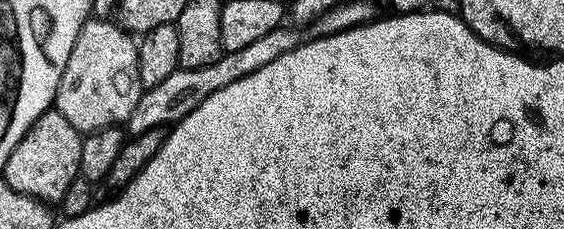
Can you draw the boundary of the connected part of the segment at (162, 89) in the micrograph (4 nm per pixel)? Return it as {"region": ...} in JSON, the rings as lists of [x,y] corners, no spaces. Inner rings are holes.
{"region":[[[280,28],[269,32],[269,36],[261,36],[261,40],[253,40],[253,44],[249,44],[249,48],[241,48],[228,53],[205,68],[178,69],[173,72],[173,76],[161,80],[161,84],[146,87],[137,100],[137,108],[133,108],[131,113],[130,133],[137,135],[146,130],[163,128],[168,124],[179,122],[185,116],[189,116],[189,112],[193,112],[193,108],[197,108],[197,104],[201,104],[206,98],[213,96],[213,92],[221,92],[221,88],[225,88],[225,84],[233,84],[237,80],[249,76],[254,70],[259,70],[265,64],[277,60],[277,56],[294,50],[297,45],[294,34],[296,31],[287,29]]]}

